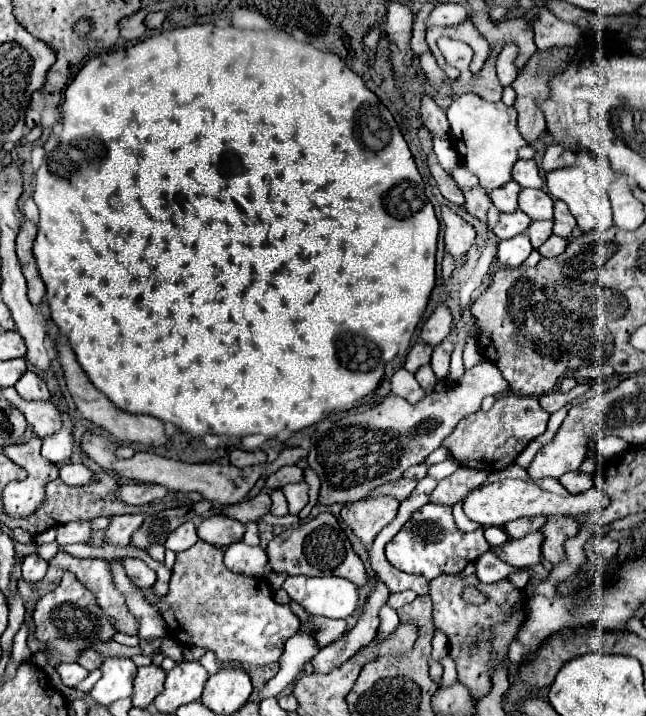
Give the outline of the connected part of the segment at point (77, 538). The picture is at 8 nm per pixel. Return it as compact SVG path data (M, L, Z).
M91 520L61 524L61 526L57 526L57 544L67 546L67 544L77 544L77 542L89 542L91 534L93 534Z

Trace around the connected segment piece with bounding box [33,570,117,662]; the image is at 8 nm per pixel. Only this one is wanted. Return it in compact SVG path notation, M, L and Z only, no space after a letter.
M65 570L63 578L59 582L59 586L45 594L37 604L35 604L35 612L33 612L33 620L35 620L35 634L39 634L39 640L47 646L53 648L53 654L59 658L59 662L75 662L77 654L83 648L89 648L95 642L105 642L111 640L113 634L117 632L109 620L99 612L99 608L93 602L93 596L89 594L89 590L85 590L77 578L73 576L73 572Z

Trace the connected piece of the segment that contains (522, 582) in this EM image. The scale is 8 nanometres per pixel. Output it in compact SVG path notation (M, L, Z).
M521 568L521 570L513 572L513 576L507 576L507 580L513 582L517 588L523 590L527 586L527 582L529 582L529 570L527 568Z

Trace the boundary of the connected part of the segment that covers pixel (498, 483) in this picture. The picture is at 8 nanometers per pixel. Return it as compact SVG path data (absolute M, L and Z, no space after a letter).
M513 463L503 470L491 472L487 482L481 488L475 488L469 492L469 496L463 502L463 510L469 516L469 520L481 524L481 526L503 526L509 520L523 518L523 516L547 516L547 514L565 514L565 516L577 516L583 512L593 512L599 508L605 508L609 504L609 498L597 490L587 490L583 494L569 494L559 480L555 478L541 478L533 480L527 470Z

